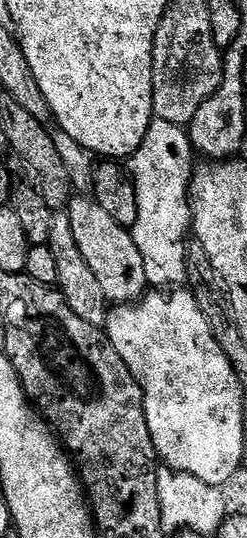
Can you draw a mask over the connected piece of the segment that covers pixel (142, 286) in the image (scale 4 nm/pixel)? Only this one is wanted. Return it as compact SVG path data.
M72 197L65 207L69 218L69 227L73 230L73 240L89 264L93 275L101 284L106 301L111 304L130 304L138 302L148 293L149 283L145 276L145 260L141 260L141 252L137 252L137 244L133 240L128 227L117 224L105 208L95 201L94 197Z

